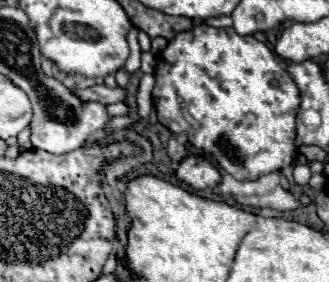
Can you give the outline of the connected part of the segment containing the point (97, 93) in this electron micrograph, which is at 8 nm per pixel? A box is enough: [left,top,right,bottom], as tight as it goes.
[74,86,124,104]

